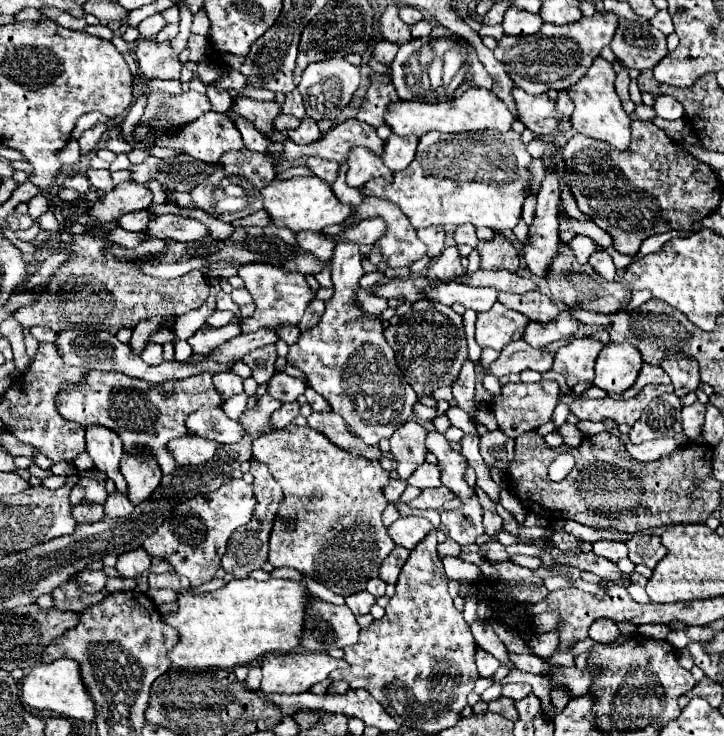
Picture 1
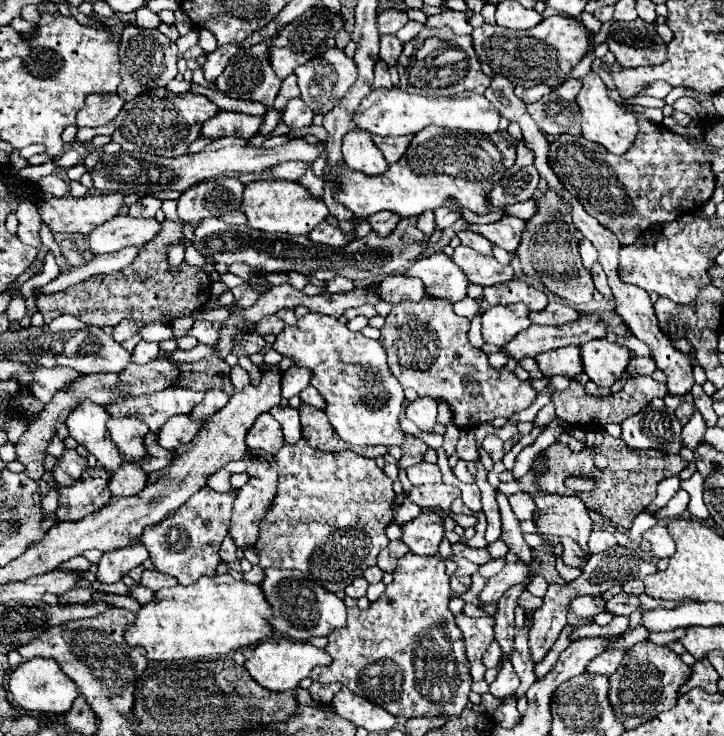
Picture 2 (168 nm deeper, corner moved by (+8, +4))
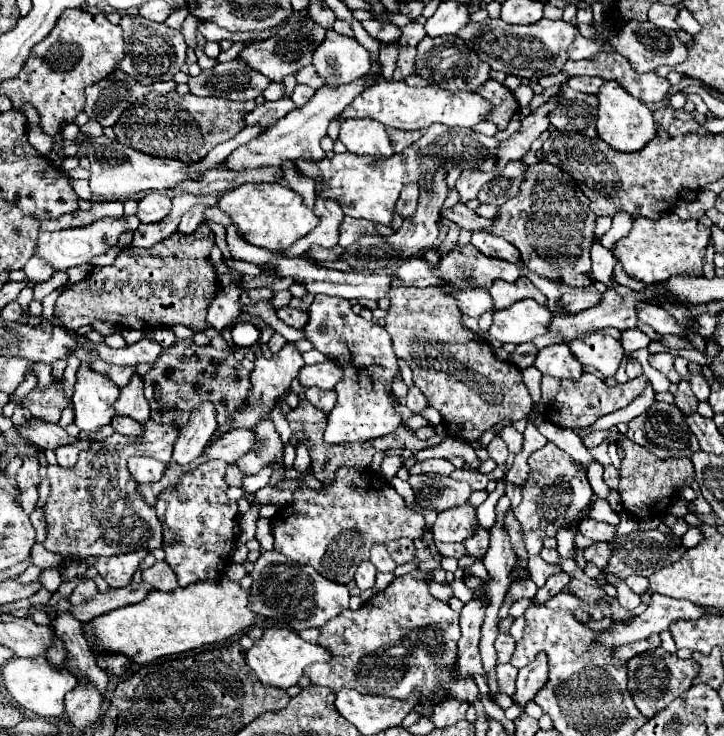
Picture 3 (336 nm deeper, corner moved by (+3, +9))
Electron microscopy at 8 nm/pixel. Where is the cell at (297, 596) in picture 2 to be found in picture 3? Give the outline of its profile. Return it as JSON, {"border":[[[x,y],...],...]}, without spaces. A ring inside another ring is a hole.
{"border":[[[265,551],[253,563],[253,585],[249,589],[249,609],[257,615],[275,619],[293,631],[321,627],[349,607],[349,589],[329,581],[309,565],[297,565],[277,551]]]}

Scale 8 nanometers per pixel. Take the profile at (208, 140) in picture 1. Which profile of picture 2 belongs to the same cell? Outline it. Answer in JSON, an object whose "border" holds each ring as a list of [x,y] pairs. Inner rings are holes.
{"border":[[[218,112],[212,120],[206,120],[200,128],[200,138],[220,138],[220,136],[236,136],[236,138],[252,138],[262,124],[262,118],[240,114],[240,112]]]}

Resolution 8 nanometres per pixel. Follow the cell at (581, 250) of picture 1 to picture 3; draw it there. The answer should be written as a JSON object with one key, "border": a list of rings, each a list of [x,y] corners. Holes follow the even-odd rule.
{"border":[[[593,245],[591,247],[591,261],[593,261],[593,275],[599,283],[605,283],[607,287],[611,287],[613,283],[613,267],[617,263],[615,255],[605,249],[603,245]]]}

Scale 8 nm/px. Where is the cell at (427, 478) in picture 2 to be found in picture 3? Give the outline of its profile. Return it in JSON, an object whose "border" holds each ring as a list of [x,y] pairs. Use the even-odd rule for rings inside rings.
{"border":[[[427,459],[409,467],[409,473],[437,473],[437,475],[451,475],[455,465],[447,459]]]}

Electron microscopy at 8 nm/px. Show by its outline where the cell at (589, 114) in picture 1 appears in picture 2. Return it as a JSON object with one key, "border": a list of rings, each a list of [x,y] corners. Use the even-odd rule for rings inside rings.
{"border":[[[590,70],[584,78],[580,78],[580,82],[582,82],[582,90],[576,96],[576,104],[580,106],[580,116],[582,116],[582,136],[586,140],[602,144],[612,154],[624,154],[628,146],[634,142],[634,136],[638,132],[636,116],[624,112],[616,102],[608,98],[606,86],[598,76],[598,72]]]}

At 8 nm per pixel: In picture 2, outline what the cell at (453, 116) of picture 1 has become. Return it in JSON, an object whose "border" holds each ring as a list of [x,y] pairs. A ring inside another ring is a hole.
{"border":[[[398,88],[392,90],[372,90],[360,104],[360,108],[354,114],[356,124],[378,136],[404,136],[404,134],[416,134],[418,130],[434,124],[440,128],[460,128],[470,132],[496,132],[500,122],[500,112],[492,108],[492,102],[484,96],[466,90],[452,98],[424,98],[416,94],[402,92]]]}

